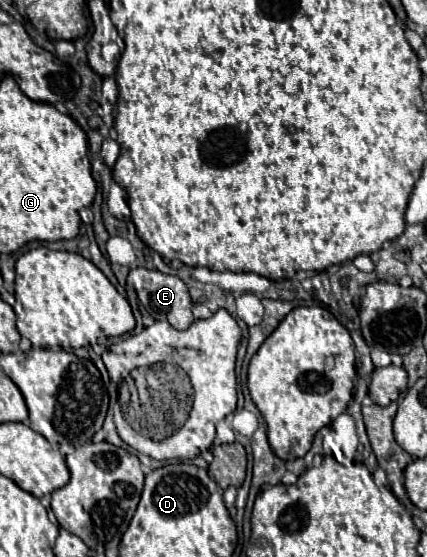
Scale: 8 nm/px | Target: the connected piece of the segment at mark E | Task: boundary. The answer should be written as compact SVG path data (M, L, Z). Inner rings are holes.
M136 267L128 273L128 281L134 285L140 303L154 319L166 319L180 331L192 325L192 299L182 279L150 271L146 267Z

